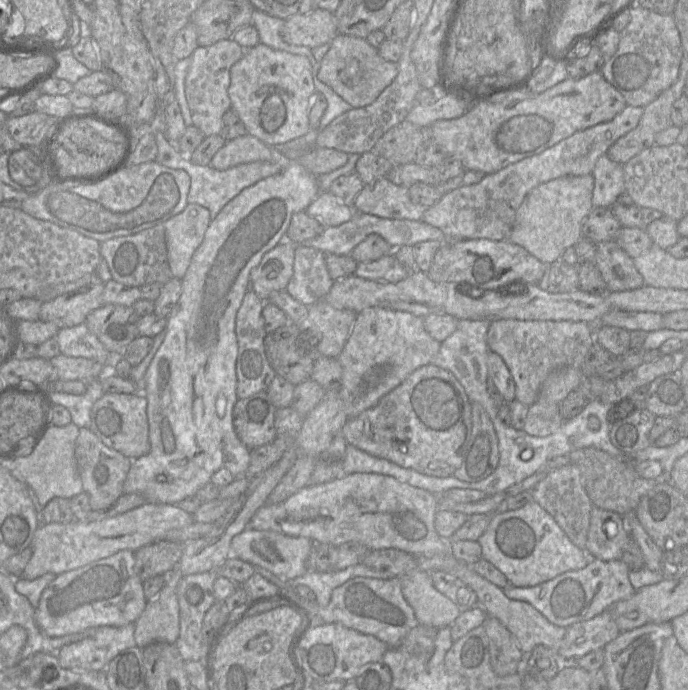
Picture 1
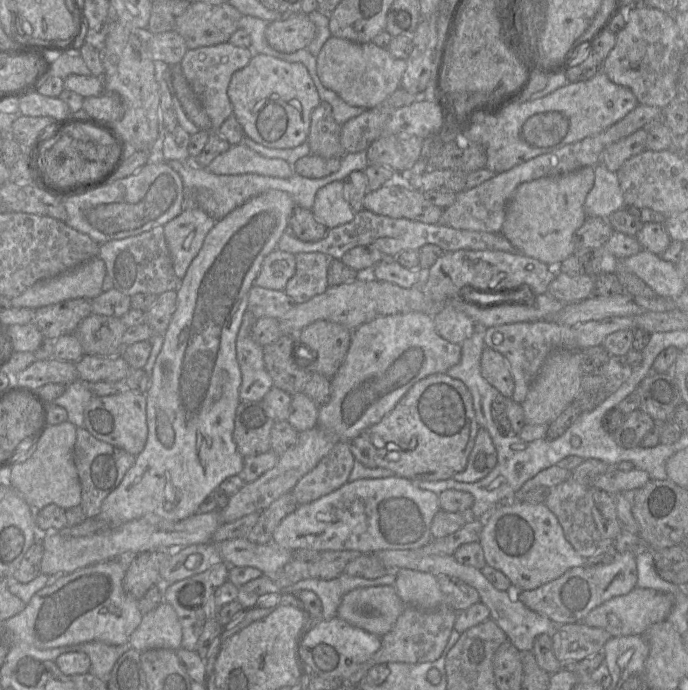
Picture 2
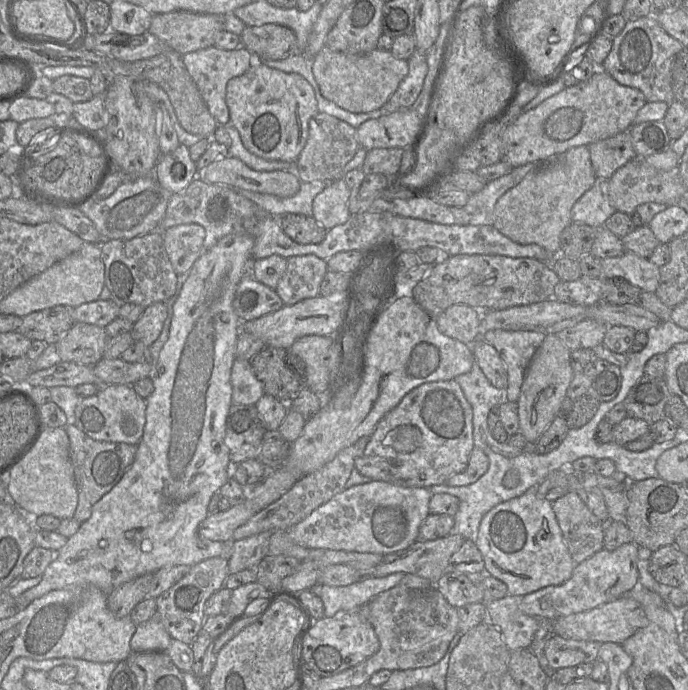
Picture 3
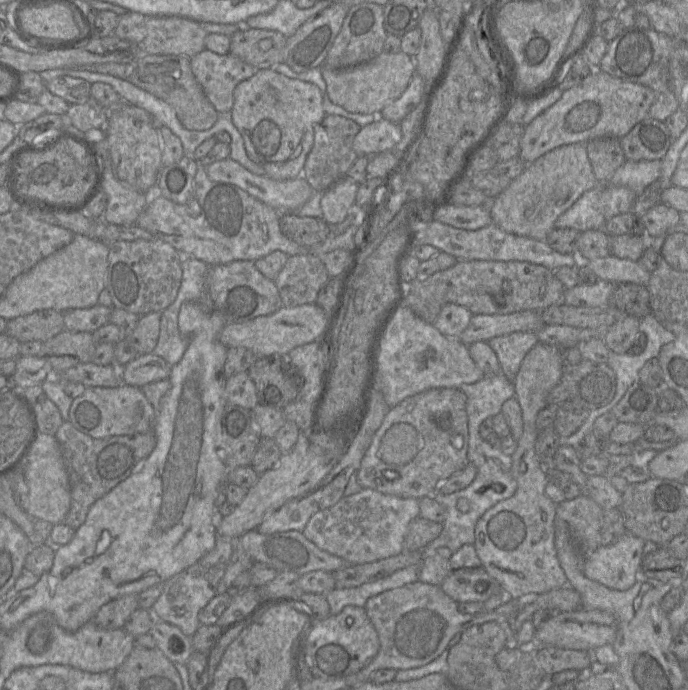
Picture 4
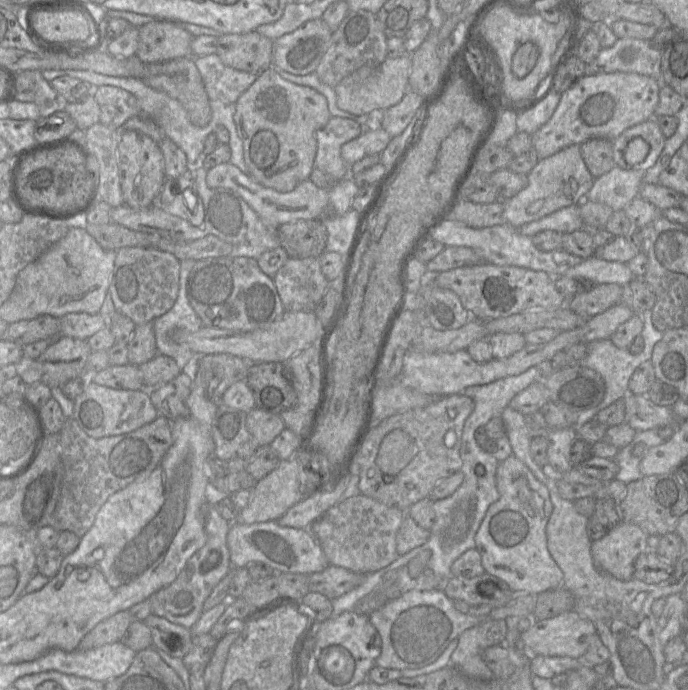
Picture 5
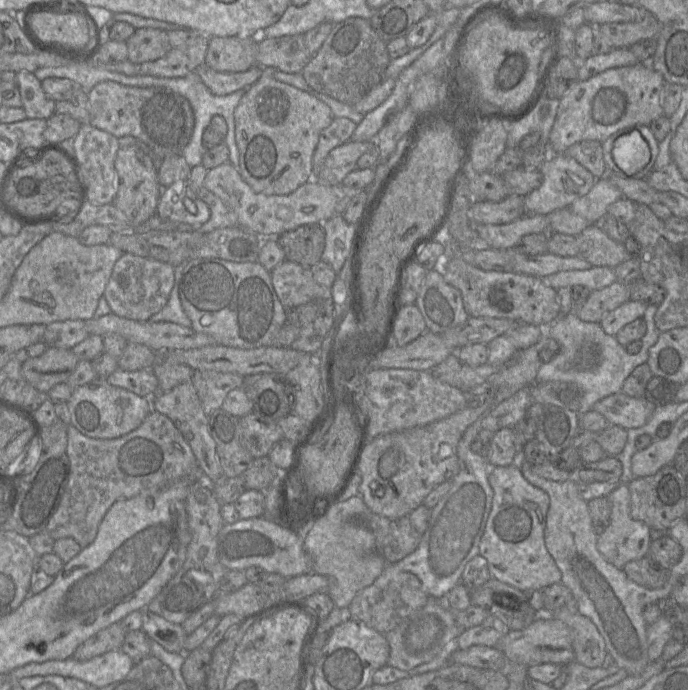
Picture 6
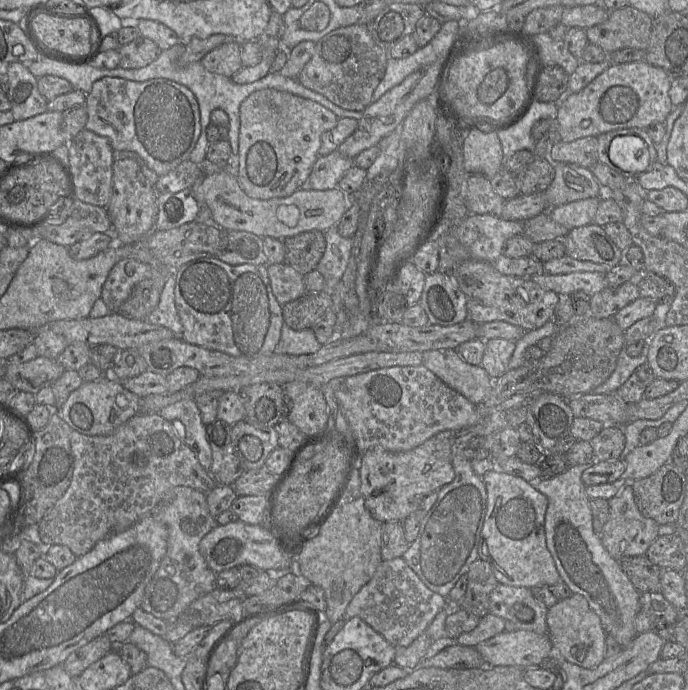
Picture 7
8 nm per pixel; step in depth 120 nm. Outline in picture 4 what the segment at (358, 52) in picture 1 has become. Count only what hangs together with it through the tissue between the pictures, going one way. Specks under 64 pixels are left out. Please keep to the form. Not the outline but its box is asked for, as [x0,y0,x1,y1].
[321,51,415,114]

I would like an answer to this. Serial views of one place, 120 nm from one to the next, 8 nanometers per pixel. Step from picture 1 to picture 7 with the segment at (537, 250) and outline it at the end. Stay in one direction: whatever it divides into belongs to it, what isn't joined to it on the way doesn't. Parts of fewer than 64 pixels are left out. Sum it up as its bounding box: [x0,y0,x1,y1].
[544,163,603,209]

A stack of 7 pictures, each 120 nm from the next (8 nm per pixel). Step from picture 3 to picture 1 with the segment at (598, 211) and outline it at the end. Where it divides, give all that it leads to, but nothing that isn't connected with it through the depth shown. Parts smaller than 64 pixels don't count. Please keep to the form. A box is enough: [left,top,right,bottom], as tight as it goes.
[592,154,626,208]

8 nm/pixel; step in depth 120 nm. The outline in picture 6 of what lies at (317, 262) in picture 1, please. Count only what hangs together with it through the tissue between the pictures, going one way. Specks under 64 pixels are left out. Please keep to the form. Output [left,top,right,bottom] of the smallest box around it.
[270,260,331,310]

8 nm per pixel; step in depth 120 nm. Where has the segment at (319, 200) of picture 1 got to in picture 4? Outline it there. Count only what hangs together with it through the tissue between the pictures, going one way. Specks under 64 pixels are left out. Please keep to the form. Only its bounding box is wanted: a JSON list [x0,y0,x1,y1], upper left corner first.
[321,176,358,226]

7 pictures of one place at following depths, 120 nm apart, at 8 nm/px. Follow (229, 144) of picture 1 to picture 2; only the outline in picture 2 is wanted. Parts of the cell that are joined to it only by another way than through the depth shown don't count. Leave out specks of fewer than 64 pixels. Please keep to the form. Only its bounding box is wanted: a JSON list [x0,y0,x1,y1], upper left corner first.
[207,143,294,178]

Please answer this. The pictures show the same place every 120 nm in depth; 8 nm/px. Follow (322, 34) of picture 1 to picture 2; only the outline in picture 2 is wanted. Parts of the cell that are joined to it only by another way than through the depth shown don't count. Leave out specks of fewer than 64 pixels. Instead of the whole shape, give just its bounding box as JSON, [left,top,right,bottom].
[265,12,316,53]

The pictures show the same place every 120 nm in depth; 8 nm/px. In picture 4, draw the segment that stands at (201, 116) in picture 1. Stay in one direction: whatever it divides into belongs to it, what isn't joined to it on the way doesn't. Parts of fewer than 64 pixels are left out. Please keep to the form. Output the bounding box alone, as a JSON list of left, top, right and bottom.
[189,49,257,113]

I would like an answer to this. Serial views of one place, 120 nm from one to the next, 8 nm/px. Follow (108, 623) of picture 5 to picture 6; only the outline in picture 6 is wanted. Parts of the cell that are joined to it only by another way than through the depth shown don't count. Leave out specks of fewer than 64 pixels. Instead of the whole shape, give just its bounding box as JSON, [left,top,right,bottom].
[73,623,126,661]

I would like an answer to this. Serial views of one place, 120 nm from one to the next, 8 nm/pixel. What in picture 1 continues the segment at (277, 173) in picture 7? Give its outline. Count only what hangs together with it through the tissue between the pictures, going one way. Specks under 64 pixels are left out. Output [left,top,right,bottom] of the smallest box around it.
[228,43,315,147]

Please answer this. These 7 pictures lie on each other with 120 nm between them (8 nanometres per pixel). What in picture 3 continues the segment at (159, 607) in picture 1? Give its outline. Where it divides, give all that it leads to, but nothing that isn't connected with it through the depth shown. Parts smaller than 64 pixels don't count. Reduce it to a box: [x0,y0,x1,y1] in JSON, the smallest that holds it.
[130,616,172,652]

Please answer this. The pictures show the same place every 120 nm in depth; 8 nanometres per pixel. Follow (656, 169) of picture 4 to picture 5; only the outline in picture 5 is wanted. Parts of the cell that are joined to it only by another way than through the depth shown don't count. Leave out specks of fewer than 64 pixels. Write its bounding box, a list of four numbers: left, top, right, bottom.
[584,166,643,211]

